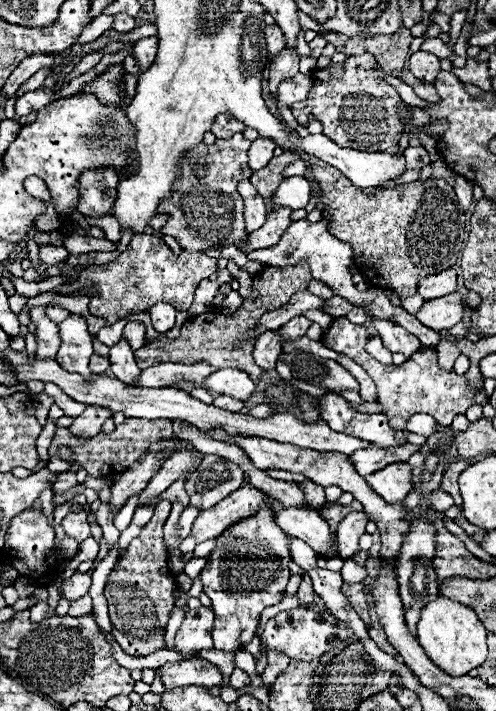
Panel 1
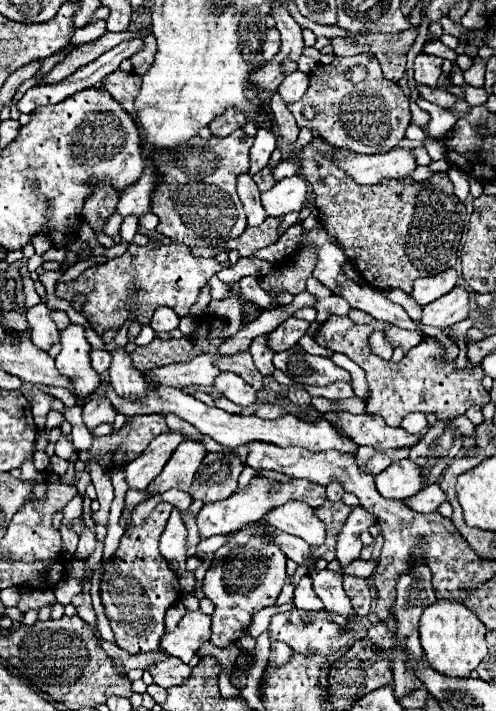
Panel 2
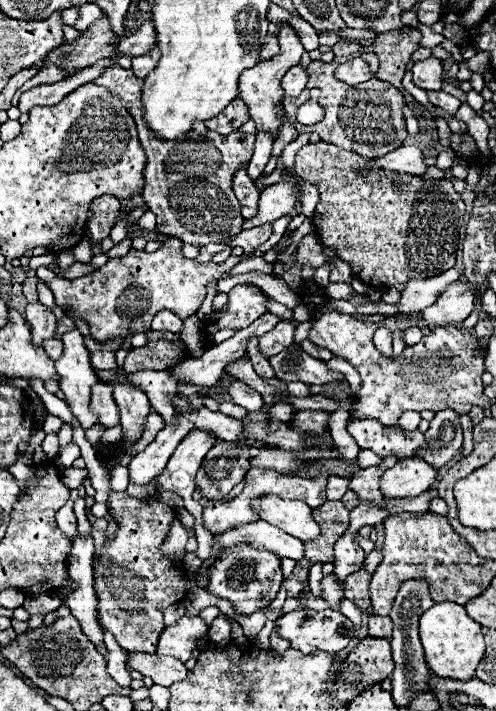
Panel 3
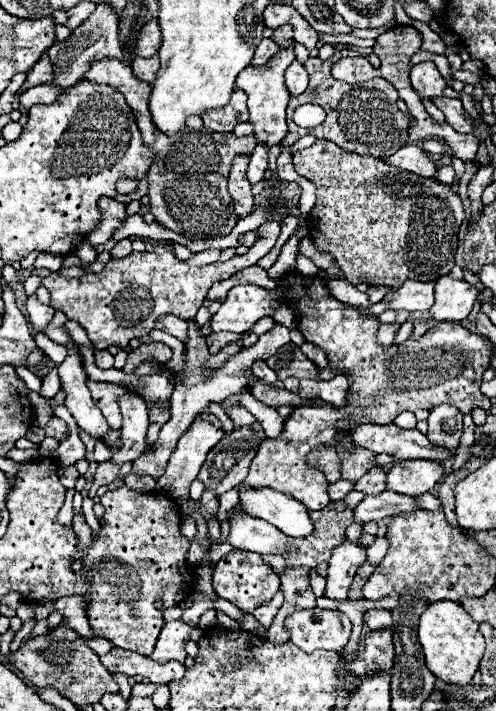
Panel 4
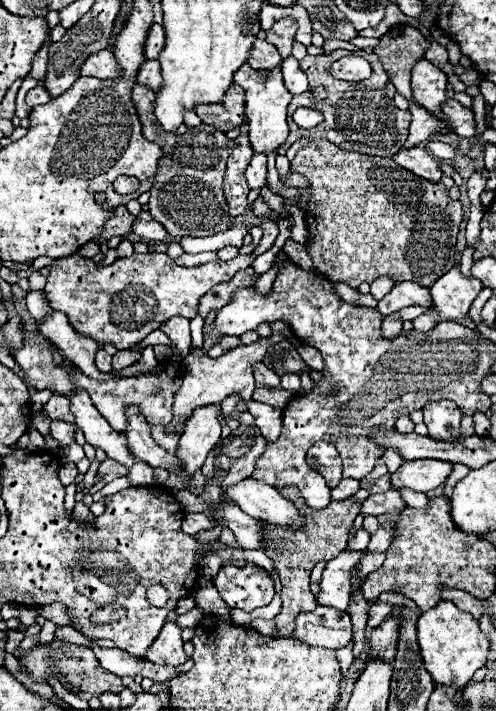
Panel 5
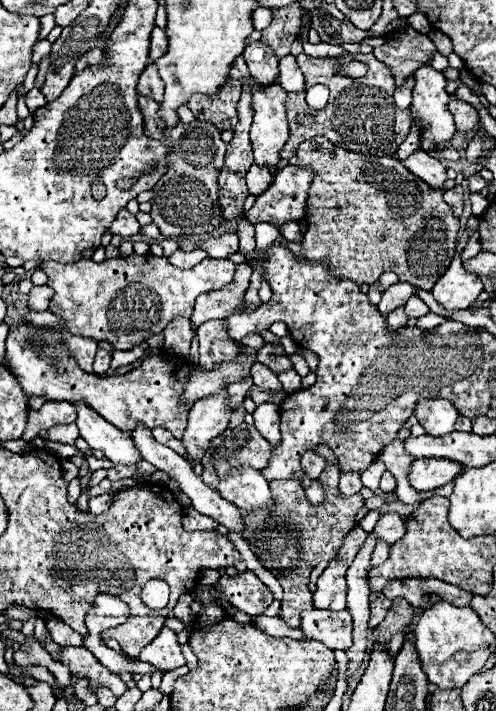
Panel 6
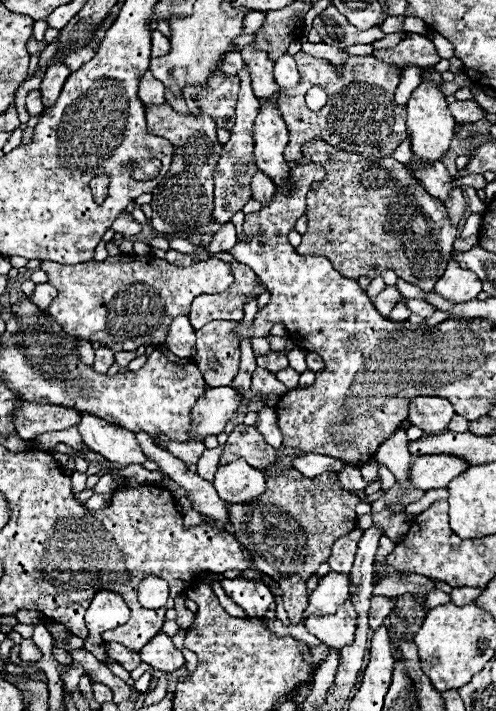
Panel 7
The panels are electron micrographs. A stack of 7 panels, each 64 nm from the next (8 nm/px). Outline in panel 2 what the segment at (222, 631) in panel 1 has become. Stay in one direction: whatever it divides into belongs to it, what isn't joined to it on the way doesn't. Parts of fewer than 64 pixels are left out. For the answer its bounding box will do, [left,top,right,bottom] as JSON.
[204,524,286,648]

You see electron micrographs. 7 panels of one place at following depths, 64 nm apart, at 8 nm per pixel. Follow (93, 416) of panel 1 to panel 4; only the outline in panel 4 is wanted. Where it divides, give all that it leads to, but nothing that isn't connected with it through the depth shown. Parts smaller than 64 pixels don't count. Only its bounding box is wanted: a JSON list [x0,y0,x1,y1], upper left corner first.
[86,380,130,430]

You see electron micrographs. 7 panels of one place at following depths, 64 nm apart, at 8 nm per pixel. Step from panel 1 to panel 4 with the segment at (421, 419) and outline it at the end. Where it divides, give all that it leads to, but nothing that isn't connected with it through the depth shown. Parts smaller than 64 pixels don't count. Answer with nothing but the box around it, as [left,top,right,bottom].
[394,412,416,430]

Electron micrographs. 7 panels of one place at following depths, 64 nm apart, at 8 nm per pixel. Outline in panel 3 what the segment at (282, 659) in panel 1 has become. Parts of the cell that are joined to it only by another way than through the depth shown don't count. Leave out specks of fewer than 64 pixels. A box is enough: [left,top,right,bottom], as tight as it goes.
[270,628,290,654]

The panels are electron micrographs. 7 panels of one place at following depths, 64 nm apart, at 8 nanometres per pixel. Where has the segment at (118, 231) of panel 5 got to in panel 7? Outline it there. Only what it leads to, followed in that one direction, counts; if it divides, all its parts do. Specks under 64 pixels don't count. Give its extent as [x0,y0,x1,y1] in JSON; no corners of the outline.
[112,212,142,238]

